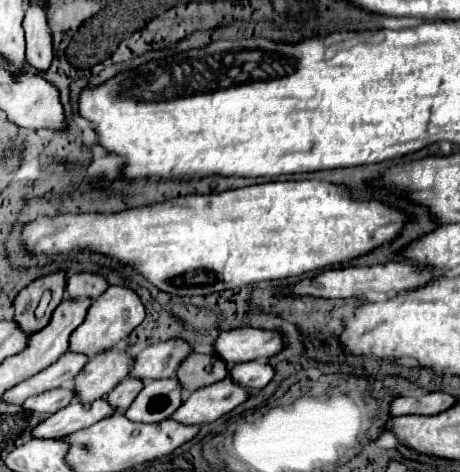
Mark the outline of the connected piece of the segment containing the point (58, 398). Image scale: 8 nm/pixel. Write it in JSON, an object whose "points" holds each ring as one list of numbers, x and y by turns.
{"points":[[50,389,46,393,40,393,40,395,34,395,30,399,26,399,22,403,22,407,26,411,36,411,36,413,44,413,44,415,52,415,60,409,64,409,70,401,74,399,74,391,72,389]]}

